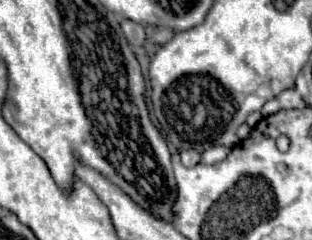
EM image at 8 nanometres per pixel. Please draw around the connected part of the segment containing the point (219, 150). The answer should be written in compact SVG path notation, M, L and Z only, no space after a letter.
M212 147L212 149L208 149L208 151L202 153L200 163L204 163L204 165L214 165L214 163L222 161L228 153L230 153L228 147Z

